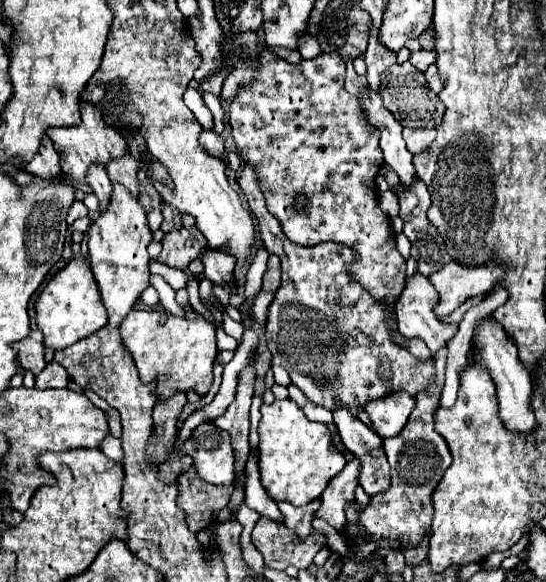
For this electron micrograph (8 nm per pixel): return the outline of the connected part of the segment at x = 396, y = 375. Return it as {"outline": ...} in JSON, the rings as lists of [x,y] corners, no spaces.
{"outline":[[[245,167],[239,185],[245,193],[245,199],[249,203],[249,209],[259,221],[259,233],[265,241],[265,249],[269,253],[277,253],[281,257],[281,269],[283,279],[275,293],[275,299],[269,307],[269,321],[267,321],[267,349],[271,353],[273,365],[281,365],[291,381],[315,403],[333,413],[333,403],[345,403],[353,415],[359,415],[359,411],[367,405],[371,399],[383,399],[385,395],[407,391],[411,397],[417,397],[417,393],[425,391],[435,381],[435,359],[421,361],[413,357],[405,347],[399,343],[393,343],[393,331],[389,327],[391,321],[395,321],[395,311],[391,305],[381,303],[361,287],[361,283],[355,283],[353,275],[349,273],[351,265],[357,263],[357,253],[351,251],[351,247],[343,243],[321,243],[313,247],[299,247],[291,243],[283,231],[279,221],[267,211],[263,193],[257,185],[257,175],[251,167]]]}

